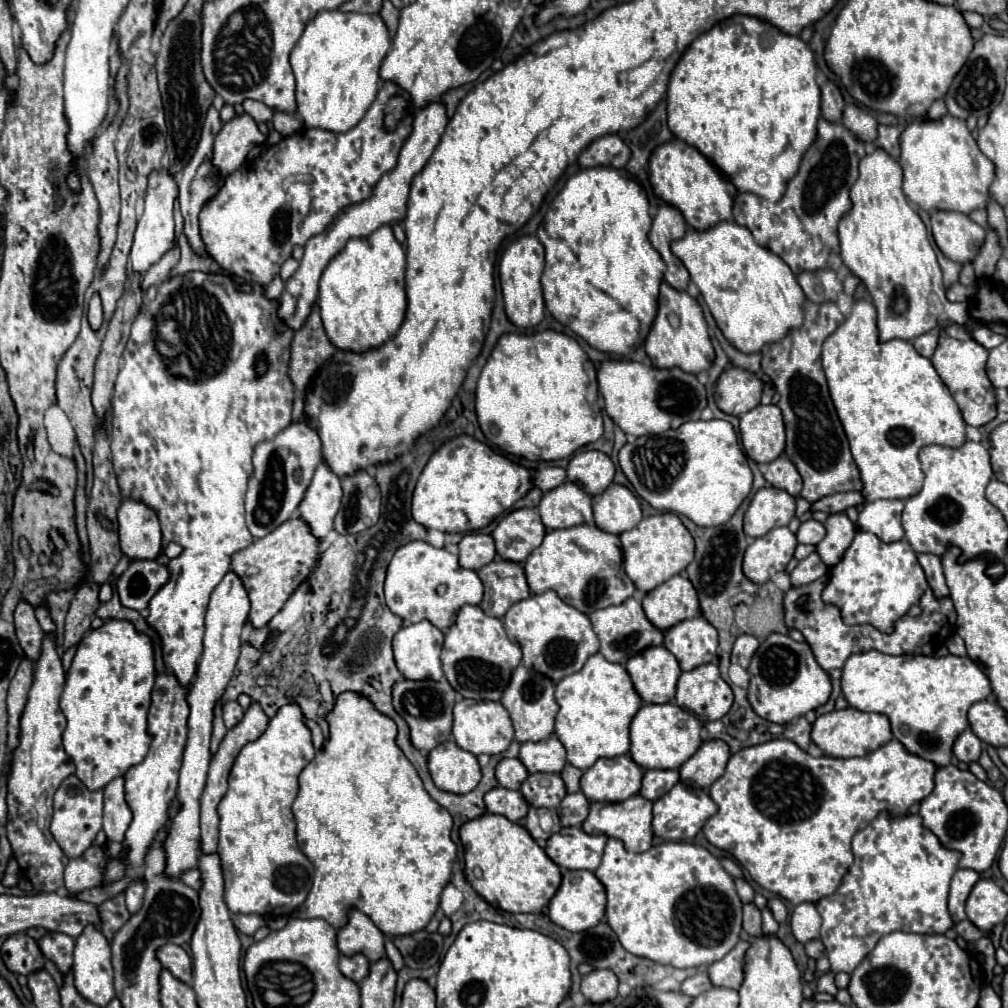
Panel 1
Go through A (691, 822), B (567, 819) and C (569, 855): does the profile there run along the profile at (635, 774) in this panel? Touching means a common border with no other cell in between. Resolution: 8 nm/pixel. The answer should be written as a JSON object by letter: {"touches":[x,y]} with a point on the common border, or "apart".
{"A":"apart","B":{"touches":[585,796]},"C":"apart"}

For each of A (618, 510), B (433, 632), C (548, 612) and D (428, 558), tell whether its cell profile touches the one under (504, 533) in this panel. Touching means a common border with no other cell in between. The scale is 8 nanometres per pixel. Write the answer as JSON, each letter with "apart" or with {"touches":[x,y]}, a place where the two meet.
{"A":"apart","B":"apart","C":"apart","D":"apart"}

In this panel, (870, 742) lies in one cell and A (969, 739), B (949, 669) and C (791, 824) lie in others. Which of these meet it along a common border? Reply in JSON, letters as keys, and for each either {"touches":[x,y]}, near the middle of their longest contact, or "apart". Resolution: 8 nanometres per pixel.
{"A":"apart","B":{"touches":[876,712]},"C":{"touches":[858,756]}}

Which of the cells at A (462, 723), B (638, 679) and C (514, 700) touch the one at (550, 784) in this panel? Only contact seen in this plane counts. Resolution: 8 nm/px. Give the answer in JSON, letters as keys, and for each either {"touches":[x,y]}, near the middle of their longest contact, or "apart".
{"A":"apart","B":"apart","C":"apart"}

